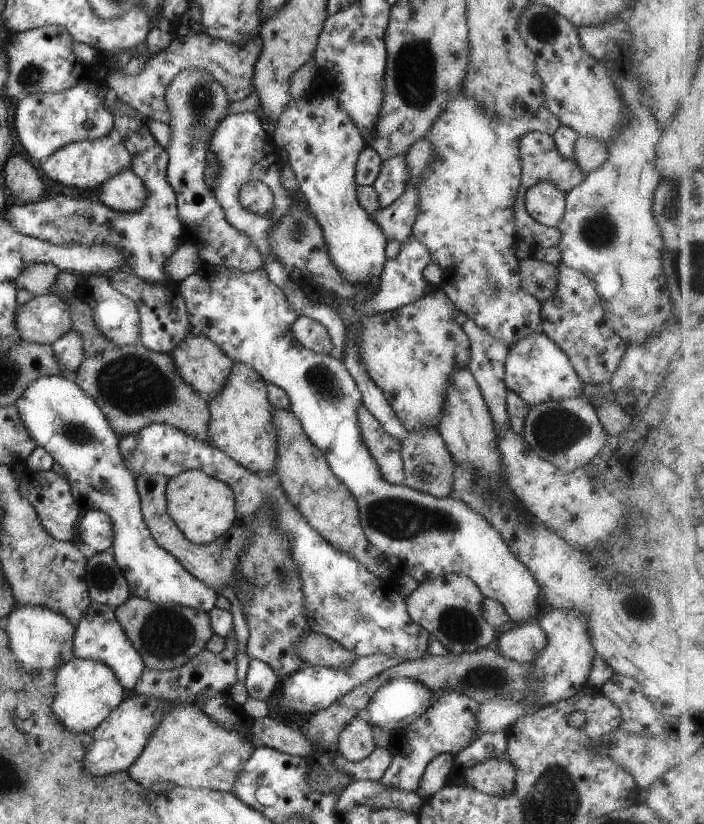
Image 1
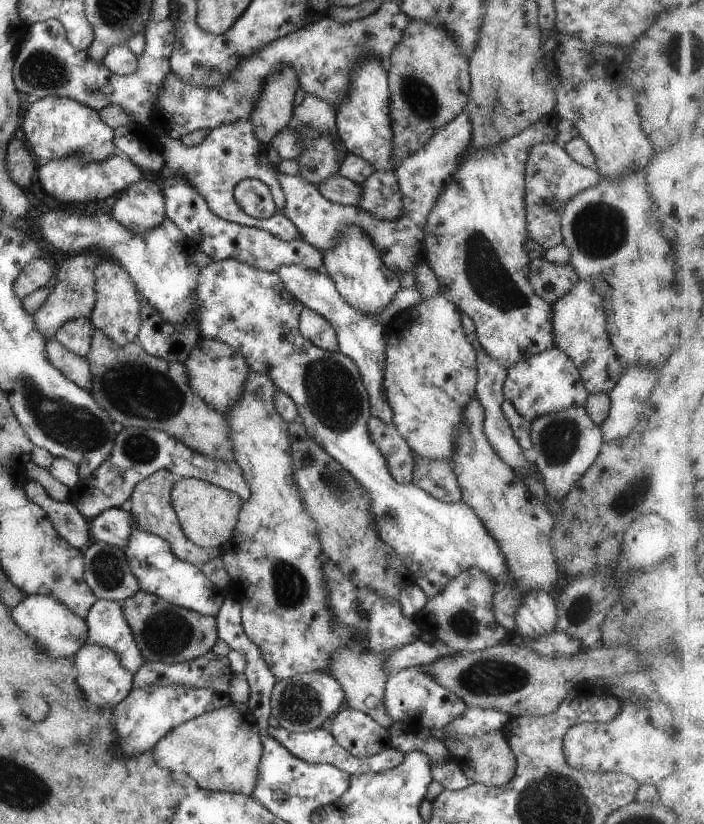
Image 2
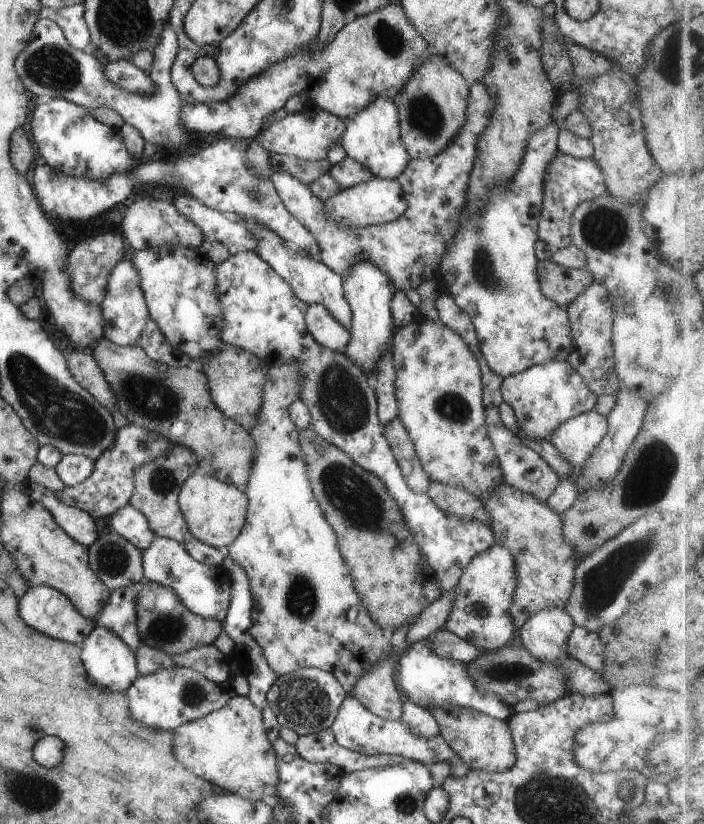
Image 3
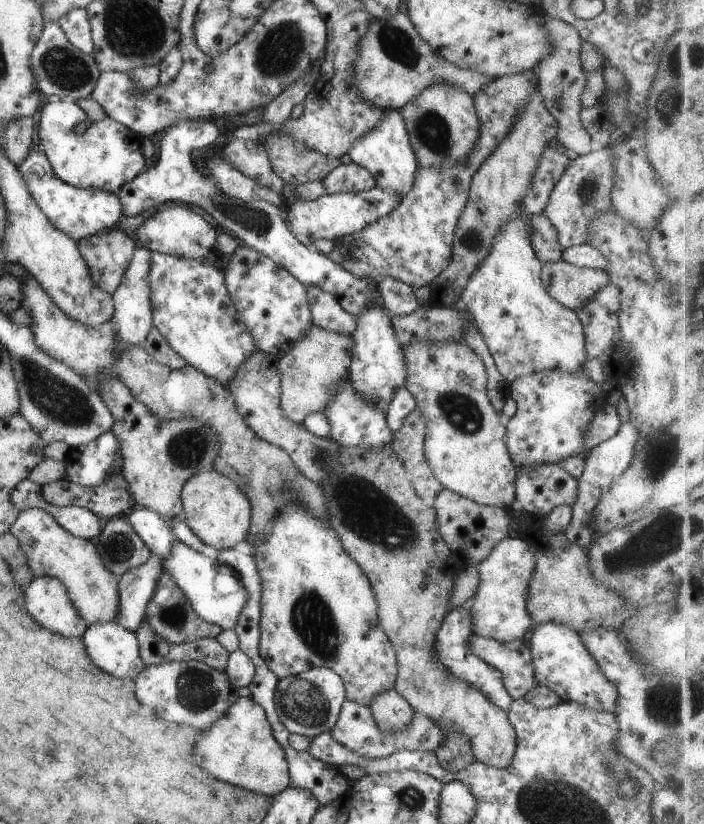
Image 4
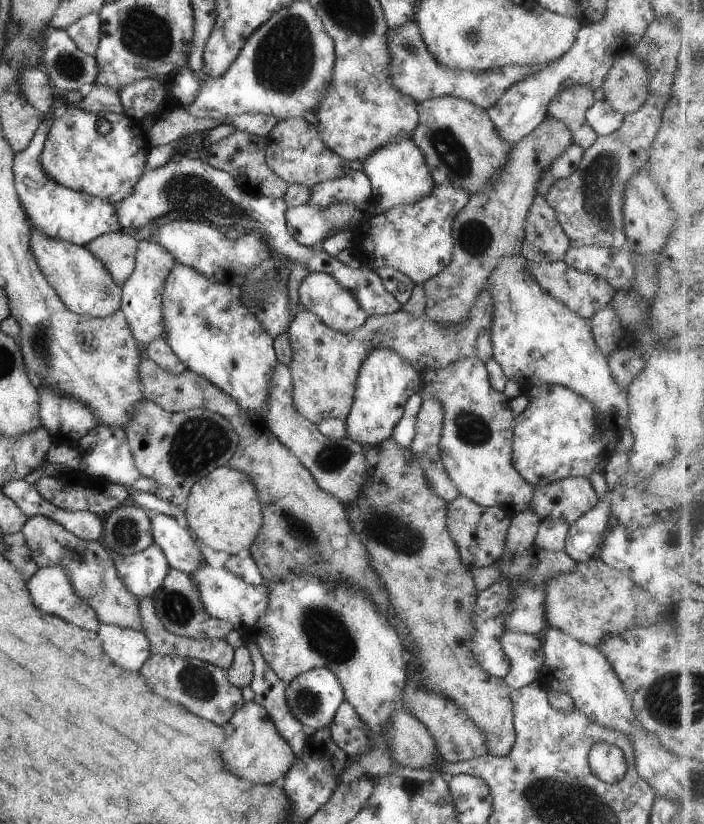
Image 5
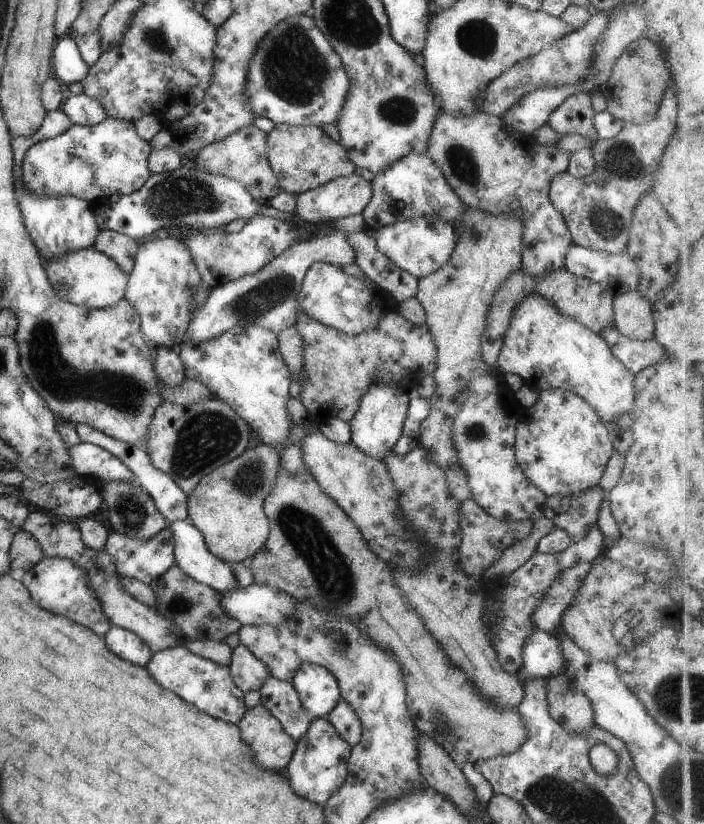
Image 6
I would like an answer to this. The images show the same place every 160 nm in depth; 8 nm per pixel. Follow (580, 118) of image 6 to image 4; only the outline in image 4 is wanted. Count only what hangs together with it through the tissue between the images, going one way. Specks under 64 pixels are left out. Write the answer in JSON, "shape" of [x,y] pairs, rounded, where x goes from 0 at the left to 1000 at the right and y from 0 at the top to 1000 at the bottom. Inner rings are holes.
{"shape":[[[773,17],[773,30],[778,36],[781,64],[767,72],[761,83],[761,109],[766,110],[780,138],[791,147],[790,169],[811,188],[830,188],[839,182],[838,163],[825,153],[821,136],[827,132],[822,115],[831,104],[831,86],[825,81],[822,70],[827,49],[811,30],[783,22]]]}

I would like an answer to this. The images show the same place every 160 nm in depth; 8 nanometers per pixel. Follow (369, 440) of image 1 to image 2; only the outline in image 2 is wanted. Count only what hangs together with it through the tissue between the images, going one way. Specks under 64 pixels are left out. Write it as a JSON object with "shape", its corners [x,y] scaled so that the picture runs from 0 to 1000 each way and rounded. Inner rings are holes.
{"shape":[[[527,505],[520,516],[528,536],[544,552],[557,583],[568,589],[585,587],[587,549],[564,524],[563,517]]]}

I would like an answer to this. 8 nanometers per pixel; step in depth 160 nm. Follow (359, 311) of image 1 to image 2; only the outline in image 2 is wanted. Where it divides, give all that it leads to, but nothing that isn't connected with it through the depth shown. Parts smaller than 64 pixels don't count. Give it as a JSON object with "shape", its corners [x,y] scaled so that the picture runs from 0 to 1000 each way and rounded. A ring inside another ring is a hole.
{"shape":[[[396,322],[391,330],[402,341],[405,350],[432,373],[452,379],[467,393],[472,393],[480,417],[479,426],[494,432],[506,442],[516,468],[521,475],[521,485],[526,488],[526,505],[540,507],[544,512],[557,512],[557,498],[548,487],[545,468],[543,465],[548,410],[547,394],[561,383],[567,383],[581,373],[589,373],[599,364],[599,357],[587,345],[580,350],[571,350],[560,357],[550,371],[533,383],[516,381],[500,375],[479,354],[470,336],[457,328],[432,326],[425,322]]]}

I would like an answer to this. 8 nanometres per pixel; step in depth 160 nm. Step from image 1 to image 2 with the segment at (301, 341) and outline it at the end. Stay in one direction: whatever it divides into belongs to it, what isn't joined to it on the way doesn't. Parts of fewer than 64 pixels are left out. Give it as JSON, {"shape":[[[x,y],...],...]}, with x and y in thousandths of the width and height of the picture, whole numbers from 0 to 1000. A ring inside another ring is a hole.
{"shape":[[[430,373],[423,383],[423,402],[433,413],[456,425],[479,426],[480,417],[472,393],[452,379]]]}

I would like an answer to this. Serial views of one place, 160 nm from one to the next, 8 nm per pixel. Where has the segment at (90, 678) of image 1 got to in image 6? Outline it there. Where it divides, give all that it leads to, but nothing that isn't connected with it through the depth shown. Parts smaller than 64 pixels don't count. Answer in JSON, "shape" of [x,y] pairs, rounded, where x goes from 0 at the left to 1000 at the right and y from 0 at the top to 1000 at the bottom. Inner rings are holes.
{"shape":[[[158,758],[145,773],[152,786],[176,802],[206,809],[214,799],[216,791],[212,785],[182,765]]]}

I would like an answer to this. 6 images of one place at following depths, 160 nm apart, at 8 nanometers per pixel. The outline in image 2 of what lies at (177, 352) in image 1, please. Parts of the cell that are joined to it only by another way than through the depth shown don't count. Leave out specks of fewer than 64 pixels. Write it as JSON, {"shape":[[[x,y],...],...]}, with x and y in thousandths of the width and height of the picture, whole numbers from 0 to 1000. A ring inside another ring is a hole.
{"shape":[[[281,408],[266,434],[259,439],[267,454],[267,467],[303,498],[320,502],[344,477],[348,460],[357,451],[345,431],[318,415]]]}

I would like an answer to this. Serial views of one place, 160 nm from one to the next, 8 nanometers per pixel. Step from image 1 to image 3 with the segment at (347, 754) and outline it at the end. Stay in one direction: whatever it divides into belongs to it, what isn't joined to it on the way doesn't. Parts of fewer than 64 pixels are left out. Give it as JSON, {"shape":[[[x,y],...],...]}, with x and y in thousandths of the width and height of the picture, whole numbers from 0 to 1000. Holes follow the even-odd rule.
{"shape":[[[491,843],[479,860],[474,875],[467,886],[476,900],[487,908],[521,916],[567,916],[581,924],[592,924],[602,928],[615,926],[638,926],[643,944],[656,943],[662,938],[659,925],[638,908],[624,890],[609,896],[587,891],[582,883],[567,873],[548,875],[526,865],[507,847]]]}

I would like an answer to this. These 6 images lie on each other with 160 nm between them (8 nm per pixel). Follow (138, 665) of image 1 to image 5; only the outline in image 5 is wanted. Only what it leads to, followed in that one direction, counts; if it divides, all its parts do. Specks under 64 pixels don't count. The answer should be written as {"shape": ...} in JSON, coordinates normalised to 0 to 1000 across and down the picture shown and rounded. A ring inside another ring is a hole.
{"shape":[[[214,660],[197,672],[162,678],[168,701],[195,731],[214,725],[241,692],[226,663]]]}

